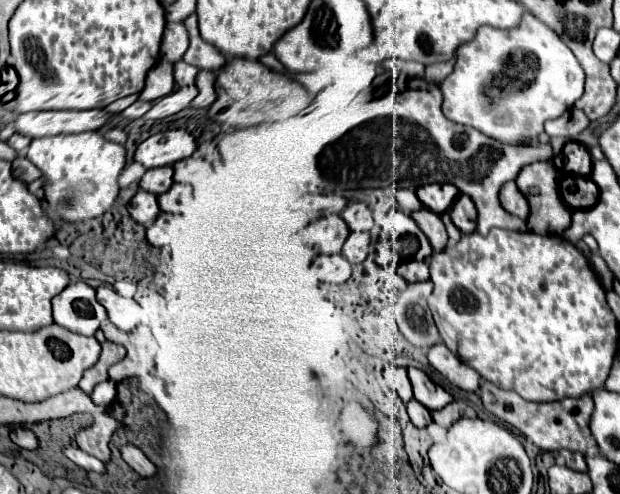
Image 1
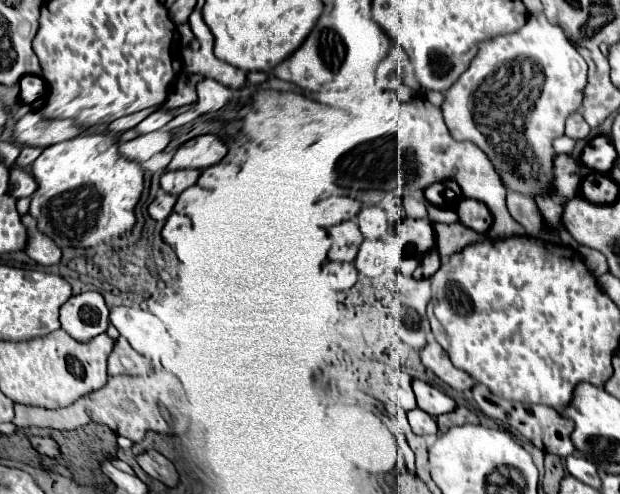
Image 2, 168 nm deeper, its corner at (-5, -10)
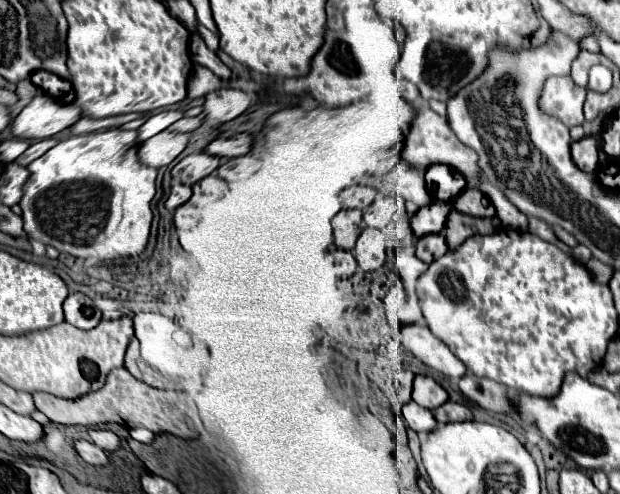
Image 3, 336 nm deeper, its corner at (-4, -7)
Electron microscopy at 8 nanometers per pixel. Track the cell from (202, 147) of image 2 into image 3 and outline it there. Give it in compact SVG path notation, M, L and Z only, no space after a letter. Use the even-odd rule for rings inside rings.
M238 133L238 135L218 135L214 141L210 141L204 147L204 153L214 155L214 157L224 157L224 159L232 159L232 157L240 157L246 155L250 151L252 145L252 137L248 133Z

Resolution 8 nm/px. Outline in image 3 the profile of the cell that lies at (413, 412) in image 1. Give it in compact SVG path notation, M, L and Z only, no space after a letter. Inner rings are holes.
M410 401L408 405L404 405L404 421L410 429L422 433L422 431L432 431L436 427L436 419L432 415L432 411L416 405L414 401Z

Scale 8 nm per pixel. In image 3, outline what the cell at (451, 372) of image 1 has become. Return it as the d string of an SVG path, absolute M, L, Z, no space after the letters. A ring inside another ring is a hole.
M414 323L414 325L396 325L402 333L404 347L420 359L424 365L448 375L448 377L464 377L466 367L460 359L452 355L452 351L432 335L426 323Z

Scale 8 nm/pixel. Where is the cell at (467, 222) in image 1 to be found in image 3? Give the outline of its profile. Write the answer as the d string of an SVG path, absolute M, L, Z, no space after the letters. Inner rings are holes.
M466 187L464 193L460 193L460 197L456 197L456 201L452 201L452 207L460 213L468 213L472 217L494 217L494 205L488 199L488 195L484 195L482 191L474 189L474 187Z

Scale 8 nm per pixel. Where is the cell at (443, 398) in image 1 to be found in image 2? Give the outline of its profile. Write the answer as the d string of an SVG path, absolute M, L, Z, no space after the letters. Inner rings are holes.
M413 380L413 392L417 396L417 406L431 416L441 416L455 408L455 402L447 394L429 386L427 382Z

